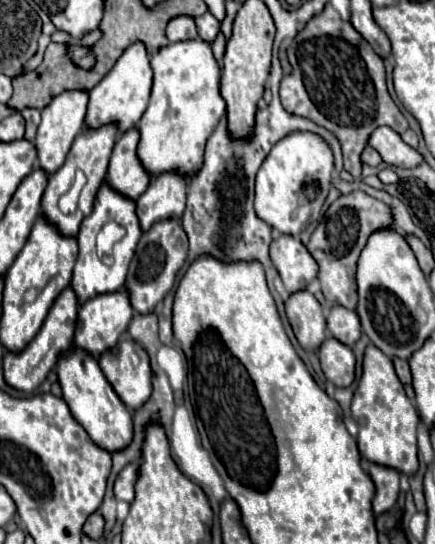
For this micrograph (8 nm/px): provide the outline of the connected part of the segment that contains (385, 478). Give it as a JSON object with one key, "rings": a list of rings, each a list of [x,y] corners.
{"rings":[[[369,464],[369,476],[375,482],[375,498],[373,498],[373,512],[383,514],[391,510],[399,496],[399,472],[381,464]]]}

